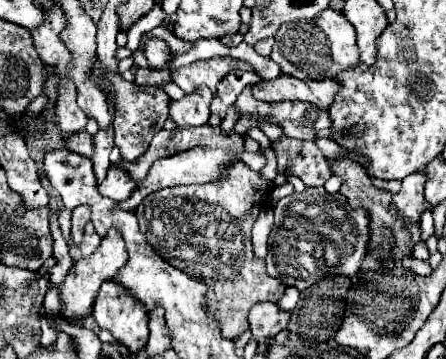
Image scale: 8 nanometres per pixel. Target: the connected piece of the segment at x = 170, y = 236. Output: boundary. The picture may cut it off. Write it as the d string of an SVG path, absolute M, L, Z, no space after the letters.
M238 162L232 166L224 182L188 186L188 188L162 188L150 194L148 198L144 198L140 206L136 208L140 230L148 238L150 246L166 262L174 264L178 270L186 274L192 274L192 278L198 278L200 282L208 286L208 306L212 314L218 316L222 324L222 332L230 340L236 340L240 334L248 330L248 312L256 302L262 302L262 300L278 302L278 298L286 290L284 282L278 282L276 278L270 278L266 274L264 260L256 258L252 250L252 238L250 238L252 224L256 222L258 214L266 206L272 188L274 184L270 180L264 180L260 172L254 172L244 162Z

